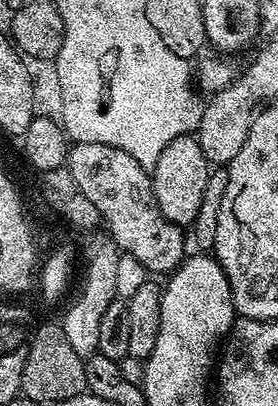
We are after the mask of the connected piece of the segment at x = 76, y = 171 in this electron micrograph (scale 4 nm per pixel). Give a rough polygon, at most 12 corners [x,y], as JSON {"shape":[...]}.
{"shape":[[75,143],[68,167],[125,255],[147,273],[186,259],[188,236],[119,148]]}

